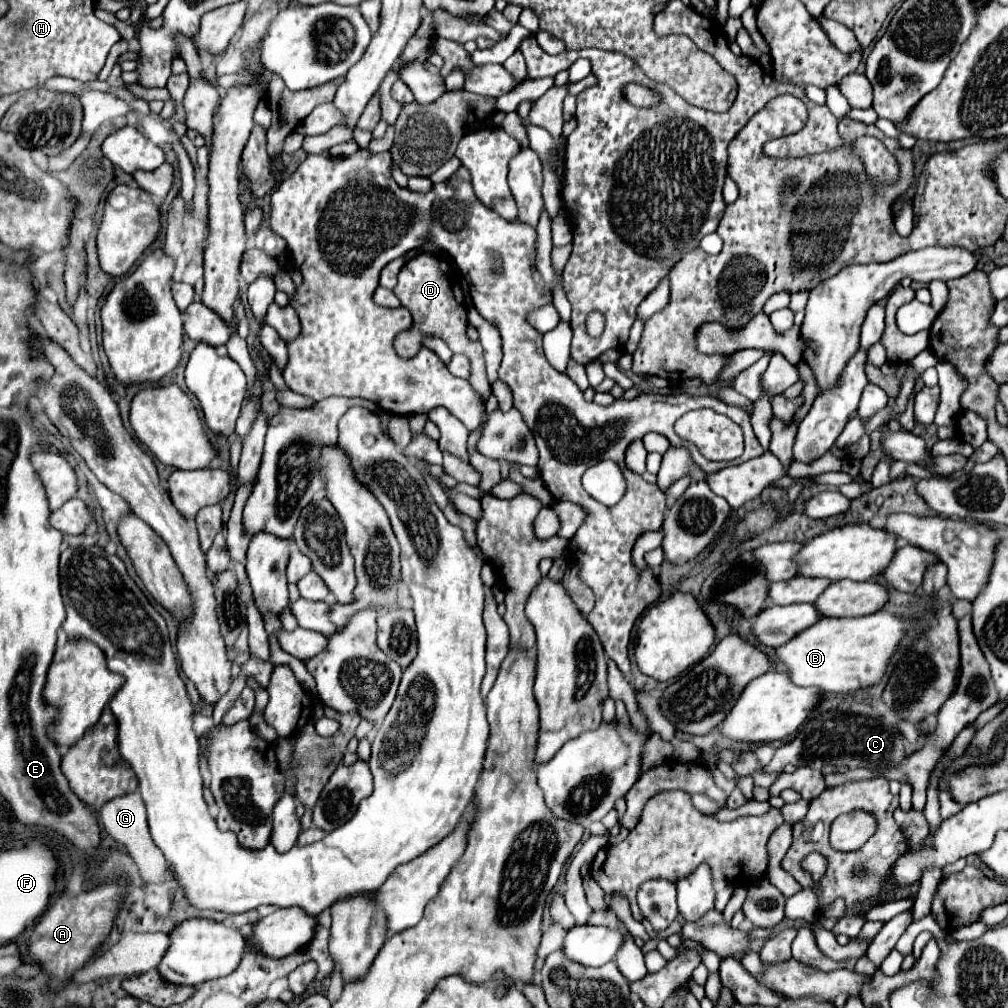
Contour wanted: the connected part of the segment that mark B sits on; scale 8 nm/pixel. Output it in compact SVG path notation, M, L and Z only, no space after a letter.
M886 610L862 618L820 618L776 648L776 658L796 686L814 686L820 692L852 692L882 680L904 632L906 622Z

